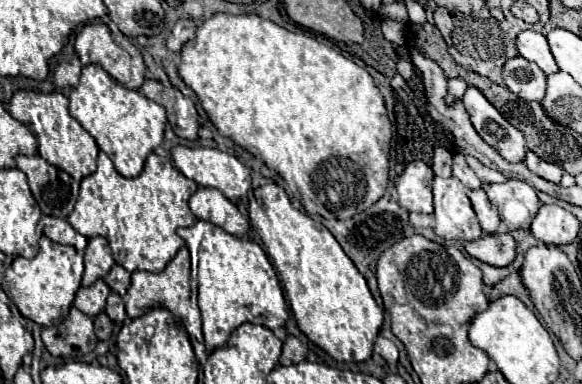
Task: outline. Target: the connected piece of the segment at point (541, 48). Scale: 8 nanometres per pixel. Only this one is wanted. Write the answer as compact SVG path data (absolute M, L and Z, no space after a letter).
M529 29L521 31L517 35L517 49L527 61L537 63L547 75L559 71L559 67L555 63L555 57L549 49L547 37L543 33L535 33L535 31L529 31Z

